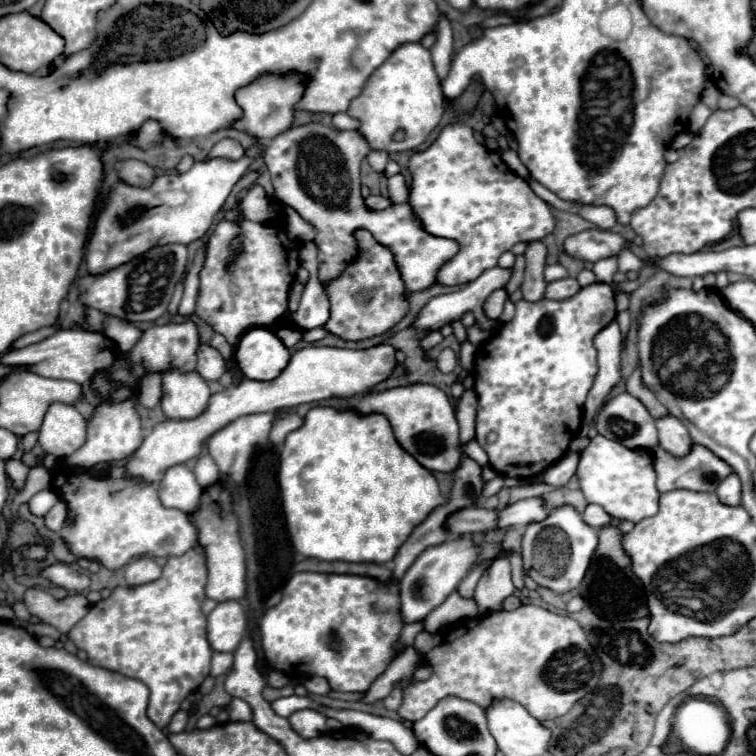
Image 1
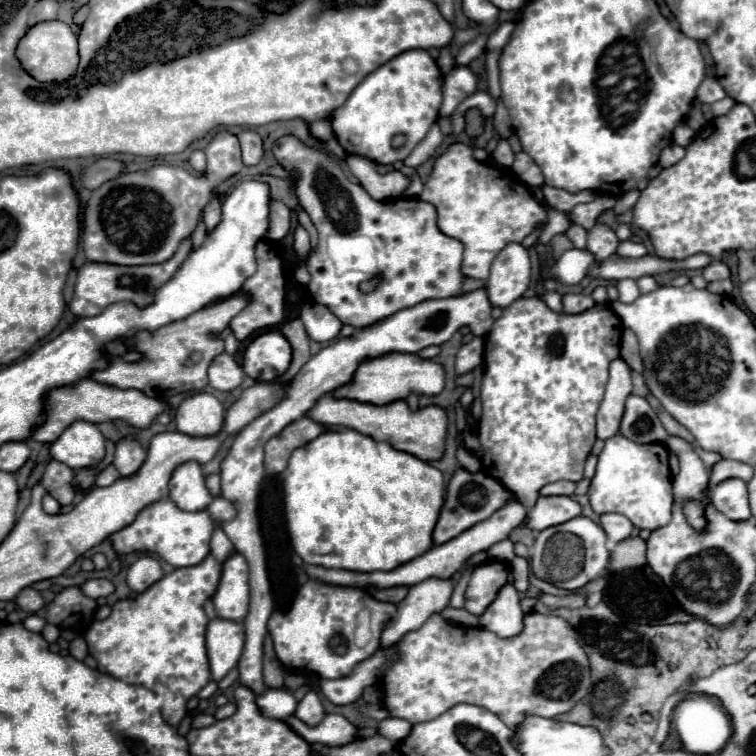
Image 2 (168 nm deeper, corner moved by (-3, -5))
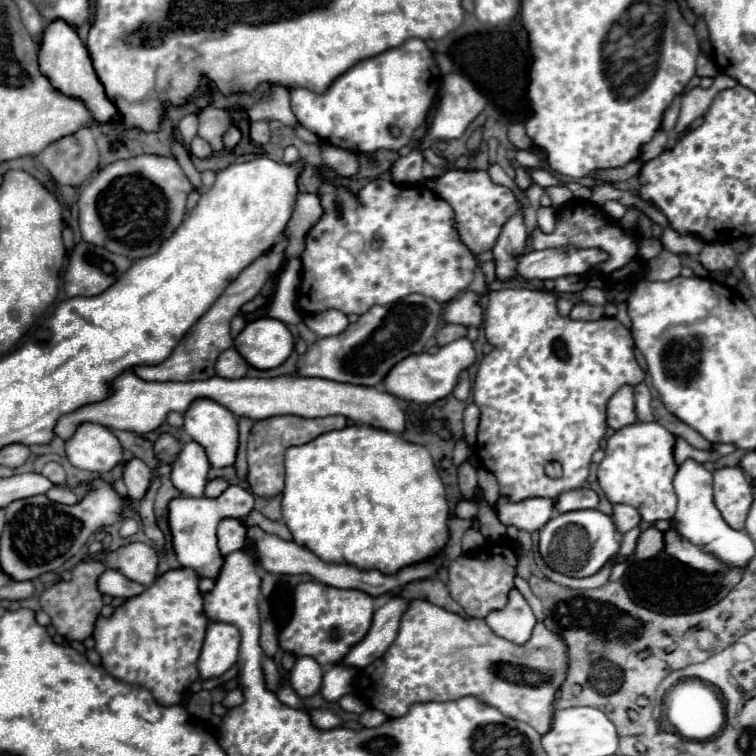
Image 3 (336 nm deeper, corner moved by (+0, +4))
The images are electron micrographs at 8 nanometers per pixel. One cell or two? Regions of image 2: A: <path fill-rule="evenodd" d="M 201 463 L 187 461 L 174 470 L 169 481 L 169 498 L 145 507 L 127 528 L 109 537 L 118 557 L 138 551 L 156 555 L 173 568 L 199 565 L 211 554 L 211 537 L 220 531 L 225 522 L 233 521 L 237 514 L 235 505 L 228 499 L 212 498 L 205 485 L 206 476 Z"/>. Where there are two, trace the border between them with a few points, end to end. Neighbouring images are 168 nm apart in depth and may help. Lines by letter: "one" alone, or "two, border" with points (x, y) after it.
A: two, border (213, 498), (204, 508), (192, 511), (184, 510), (168, 499)

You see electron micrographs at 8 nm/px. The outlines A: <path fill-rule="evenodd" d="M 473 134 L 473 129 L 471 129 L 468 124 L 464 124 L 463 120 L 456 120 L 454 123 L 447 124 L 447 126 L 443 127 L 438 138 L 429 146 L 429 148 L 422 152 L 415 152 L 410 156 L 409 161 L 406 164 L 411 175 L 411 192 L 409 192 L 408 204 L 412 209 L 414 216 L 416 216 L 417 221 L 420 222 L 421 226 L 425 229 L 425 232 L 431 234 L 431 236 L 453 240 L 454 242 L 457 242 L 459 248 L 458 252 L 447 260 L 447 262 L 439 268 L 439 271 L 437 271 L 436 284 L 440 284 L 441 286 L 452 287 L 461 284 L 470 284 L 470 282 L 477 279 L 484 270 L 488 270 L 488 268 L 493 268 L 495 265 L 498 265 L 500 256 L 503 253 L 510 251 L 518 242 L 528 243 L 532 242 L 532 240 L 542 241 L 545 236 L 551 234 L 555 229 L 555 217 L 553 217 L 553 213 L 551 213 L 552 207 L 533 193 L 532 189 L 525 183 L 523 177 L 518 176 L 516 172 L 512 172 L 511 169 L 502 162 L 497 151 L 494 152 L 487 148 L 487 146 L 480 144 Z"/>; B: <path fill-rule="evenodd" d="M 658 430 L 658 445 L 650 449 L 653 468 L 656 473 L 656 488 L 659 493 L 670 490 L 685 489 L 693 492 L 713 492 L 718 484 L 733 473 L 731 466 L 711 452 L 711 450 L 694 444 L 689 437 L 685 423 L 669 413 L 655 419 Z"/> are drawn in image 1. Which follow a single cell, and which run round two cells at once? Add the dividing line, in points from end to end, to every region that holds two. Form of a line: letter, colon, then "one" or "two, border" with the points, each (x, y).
A: one
B: two, border (692, 443), (690, 448), (682, 455), (675, 455), (658, 445)

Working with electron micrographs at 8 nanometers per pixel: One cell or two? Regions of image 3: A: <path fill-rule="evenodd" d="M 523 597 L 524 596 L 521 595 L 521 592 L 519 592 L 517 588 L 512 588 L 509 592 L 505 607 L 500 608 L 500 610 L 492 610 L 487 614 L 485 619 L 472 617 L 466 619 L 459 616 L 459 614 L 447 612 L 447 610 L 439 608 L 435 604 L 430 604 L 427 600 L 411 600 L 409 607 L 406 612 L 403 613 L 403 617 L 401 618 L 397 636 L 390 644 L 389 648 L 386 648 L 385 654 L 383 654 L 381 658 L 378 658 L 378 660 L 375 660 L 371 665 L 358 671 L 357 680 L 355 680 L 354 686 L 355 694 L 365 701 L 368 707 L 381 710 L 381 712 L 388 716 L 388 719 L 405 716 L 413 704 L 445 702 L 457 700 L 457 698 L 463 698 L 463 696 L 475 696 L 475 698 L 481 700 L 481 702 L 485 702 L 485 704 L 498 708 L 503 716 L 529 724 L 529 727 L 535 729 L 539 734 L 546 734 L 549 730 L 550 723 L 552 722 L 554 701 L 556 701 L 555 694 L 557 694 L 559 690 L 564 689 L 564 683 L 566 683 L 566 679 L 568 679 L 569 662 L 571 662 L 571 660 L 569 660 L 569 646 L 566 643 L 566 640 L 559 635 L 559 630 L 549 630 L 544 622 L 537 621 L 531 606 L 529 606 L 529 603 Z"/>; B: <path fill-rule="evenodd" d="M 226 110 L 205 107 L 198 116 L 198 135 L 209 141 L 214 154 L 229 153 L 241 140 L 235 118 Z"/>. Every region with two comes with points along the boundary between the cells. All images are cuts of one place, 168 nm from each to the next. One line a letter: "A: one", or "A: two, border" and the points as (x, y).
A: two, border (484, 619), (494, 633), (516, 643), (522, 643), (538, 621)
B: two, border (236, 127), (232, 126), (224, 134), (223, 141), (226, 151)

